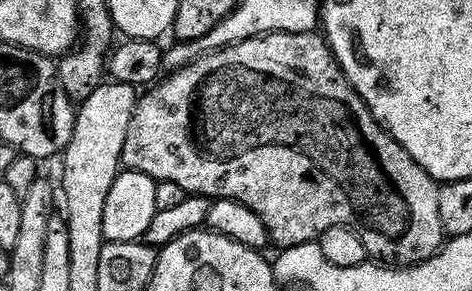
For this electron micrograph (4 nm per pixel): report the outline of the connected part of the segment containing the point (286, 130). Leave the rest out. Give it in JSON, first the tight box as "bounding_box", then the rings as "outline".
{"bounding_box":[122,30,444,268],"outline":[[[309,30],[258,34],[248,40],[221,46],[218,50],[199,53],[193,62],[179,66],[167,74],[170,75],[166,79],[163,77],[157,84],[151,85],[143,93],[147,94],[143,98],[141,95],[135,101],[122,149],[122,166],[125,169],[144,172],[155,182],[172,180],[180,184],[180,188],[184,188],[187,195],[200,194],[203,198],[211,200],[227,198],[246,205],[263,222],[269,241],[273,244],[275,242],[278,246],[302,246],[305,242],[313,243],[326,229],[347,226],[356,230],[360,240],[364,240],[364,248],[371,259],[395,268],[413,266],[415,262],[428,260],[442,246],[444,235],[440,224],[439,183],[424,167],[416,164],[416,160],[412,160],[408,151],[374,119],[362,97],[344,76],[340,64],[334,59],[334,54],[321,33]]]}

